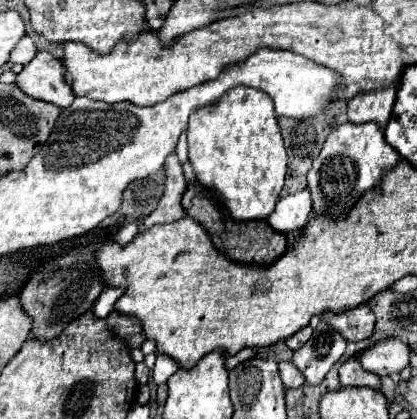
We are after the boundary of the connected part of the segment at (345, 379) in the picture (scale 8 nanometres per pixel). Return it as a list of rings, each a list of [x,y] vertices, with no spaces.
[[[356,357],[348,359],[342,367],[340,367],[340,383],[346,387],[346,385],[354,385],[354,387],[370,387],[370,389],[376,389],[380,391],[380,377],[370,373],[370,371],[364,371],[360,367],[360,361]]]

